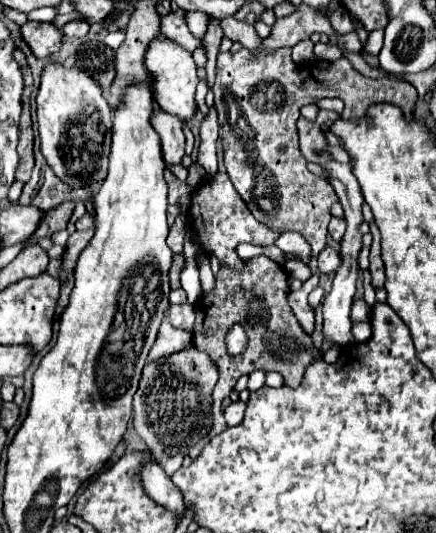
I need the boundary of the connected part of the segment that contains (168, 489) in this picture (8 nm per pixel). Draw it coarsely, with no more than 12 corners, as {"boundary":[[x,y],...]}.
{"boundary":[[146,463],[142,485],[157,504],[184,515],[180,489],[160,471],[158,463]]}

